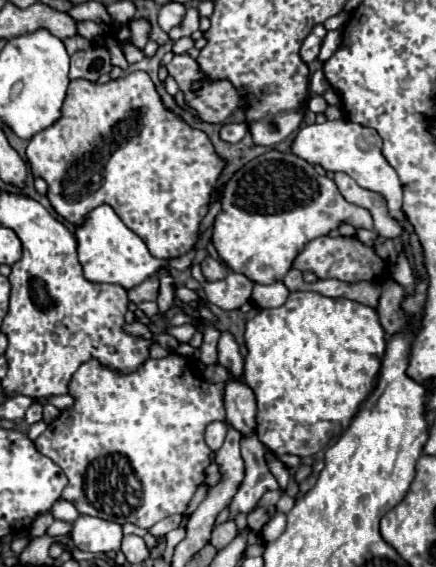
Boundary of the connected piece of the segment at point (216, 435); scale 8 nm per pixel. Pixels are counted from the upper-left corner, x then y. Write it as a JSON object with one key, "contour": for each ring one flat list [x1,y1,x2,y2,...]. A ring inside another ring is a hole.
{"contour":[[212,422,206,428,206,444,216,452,222,446,222,442,224,442,226,432,228,432,228,428,226,428,224,422]]}

